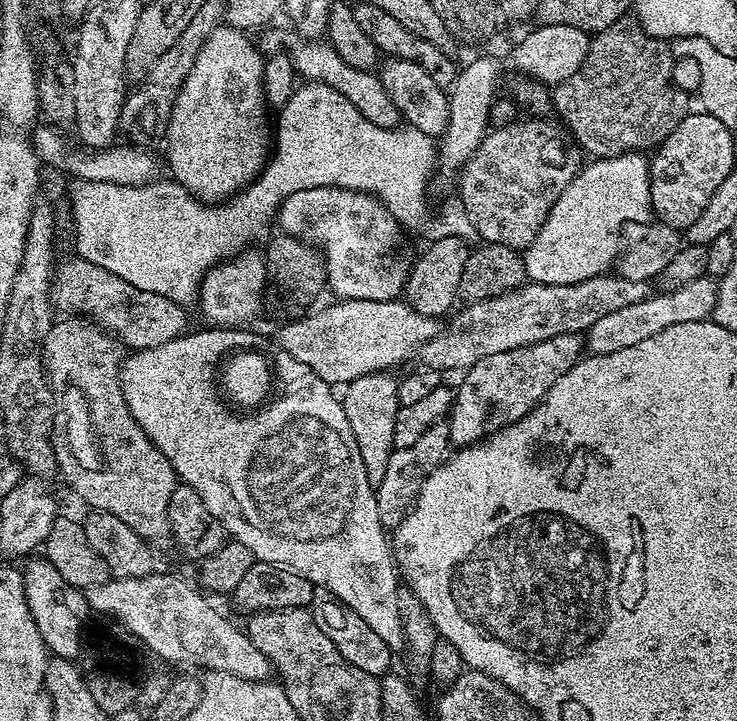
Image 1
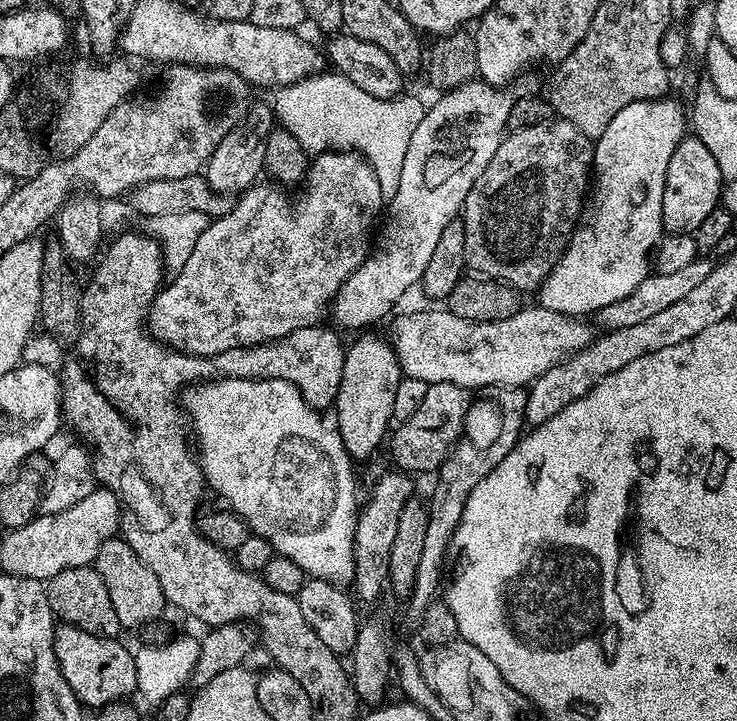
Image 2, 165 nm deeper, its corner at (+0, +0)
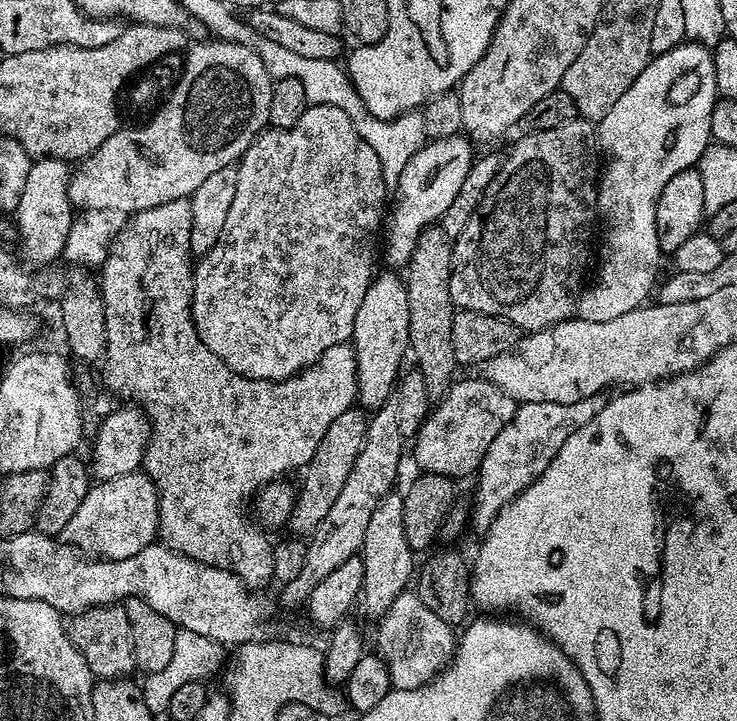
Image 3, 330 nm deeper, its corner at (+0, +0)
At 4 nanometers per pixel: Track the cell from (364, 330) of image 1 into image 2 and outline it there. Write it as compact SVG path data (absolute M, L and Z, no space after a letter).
M539 306L521 307L520 311L510 318L487 320L486 323L458 318L452 312L408 312L392 324L390 343L400 363L404 376L418 378L427 384L450 382L469 390L484 388L519 388L531 385L533 380L546 374L556 364L568 359L574 352L580 352L594 339L594 328L591 323L575 316L563 316L554 310Z

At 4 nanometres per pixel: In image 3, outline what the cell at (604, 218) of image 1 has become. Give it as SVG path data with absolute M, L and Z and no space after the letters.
M683 42L666 53L653 55L642 74L634 78L630 90L626 90L626 94L622 94L622 98L618 98L618 102L614 102L614 106L610 106L610 110L598 121L598 148L606 157L606 163L598 181L596 203L599 219L604 219L604 237L600 240L600 269L596 272L596 281L592 285L589 283L578 296L579 319L610 322L629 310L641 307L651 297L648 296L651 292L653 295L658 284L656 271L662 259L658 246L656 203L662 194L662 186L666 186L674 174L696 168L702 154L709 148L712 111L717 99L712 48Z

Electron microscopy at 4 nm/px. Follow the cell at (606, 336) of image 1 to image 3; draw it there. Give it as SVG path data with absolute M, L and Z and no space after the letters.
M601 394L582 398L578 402L563 404L562 402L530 402L520 404L514 418L502 430L498 430L498 438L490 442L490 450L482 458L478 469L480 481L476 484L476 501L470 504L470 524L480 534L488 531L492 520L504 509L505 504L519 494L526 486L533 484L550 466L550 462L562 450L562 442L574 434L598 410L608 405L609 397Z

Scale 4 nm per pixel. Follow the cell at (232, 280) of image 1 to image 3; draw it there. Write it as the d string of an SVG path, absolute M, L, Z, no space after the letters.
M325 104L309 105L302 117L290 128L268 128L253 140L235 165L236 185L234 186L234 202L222 226L222 234L205 256L199 257L192 274L192 321L198 330L198 338L232 372L251 380L285 380L297 376L304 368L309 368L330 346L346 344L351 341L354 330L354 314L358 314L358 306L362 306L362 298L366 298L366 290L372 283L372 255L378 252L378 233L386 216L384 199L389 199L390 189L384 184L382 162L378 162L378 154L374 154L370 144L357 132L352 119L344 110Z

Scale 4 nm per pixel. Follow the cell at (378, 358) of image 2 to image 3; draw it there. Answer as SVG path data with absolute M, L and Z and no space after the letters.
M387 270L373 275L372 283L366 290L366 298L362 298L362 306L358 306L358 314L354 314L354 330L352 331L351 345L356 352L356 399L359 407L364 410L375 410L391 401L394 389L402 375L400 363L404 355L409 355L408 331L410 330L410 302L408 301L408 285L400 280L395 271Z

